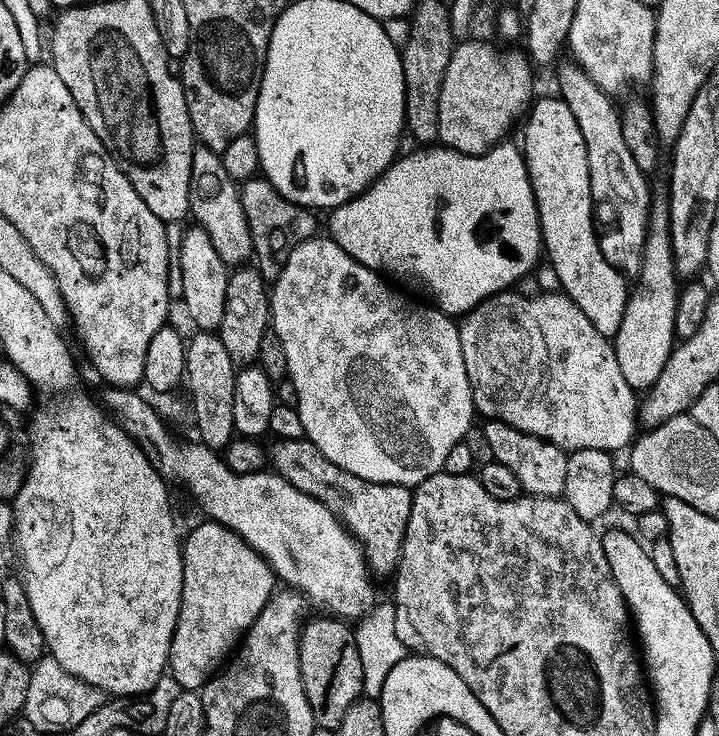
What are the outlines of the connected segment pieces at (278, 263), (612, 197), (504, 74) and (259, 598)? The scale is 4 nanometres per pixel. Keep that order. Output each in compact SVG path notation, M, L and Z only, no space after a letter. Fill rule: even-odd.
M253 178L239 185L242 210L246 214L246 226L250 226L250 242L254 266L265 282L274 282L286 266L286 258L304 240L313 239L316 232L317 213L311 208L290 202L274 190L270 181Z
M574 62L559 66L556 72L558 94L570 108L582 140L586 145L587 166L590 173L591 194L595 201L608 202L616 214L616 225L612 231L599 237L602 256L626 276L640 273L641 254L648 233L648 218L651 208L652 190L648 186L648 176L639 169L626 147L621 130L621 120L611 97Z
M484 40L478 41L476 48L488 56L454 54L446 67L438 97L439 143L467 156L477 156L501 143L507 137L504 135L511 130L512 123L527 113L534 100L534 68L523 51L499 52Z
M215 522L203 523L182 540L182 606L178 610L167 667L182 690L199 690L212 679L239 645L254 618L258 618L278 584L276 573L264 557L234 534L234 530Z

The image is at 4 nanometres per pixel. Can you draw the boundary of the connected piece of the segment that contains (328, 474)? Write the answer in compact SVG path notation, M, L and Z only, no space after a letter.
M307 438L276 440L270 448L270 464L277 476L290 482L302 494L310 494L336 515L364 550L364 559L377 577L391 577L400 561L406 522L410 522L413 489L407 484L379 484L358 478L342 466L334 466Z

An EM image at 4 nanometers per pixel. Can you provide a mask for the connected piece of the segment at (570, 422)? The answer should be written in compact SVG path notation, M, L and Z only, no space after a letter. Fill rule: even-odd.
M559 291L556 292L548 292L545 294L534 294L534 316L520 316L520 326L516 326L518 328L518 334L520 334L520 338L524 338L524 342L530 342L530 340L534 340L534 322L536 322L536 326L544 332L544 338L546 338L546 342L548 342L549 348L534 348L534 344L518 344L516 340L512 342L512 336L510 336L510 342L506 342L508 346L478 346L478 344L484 344L482 340L478 340L480 338L480 332L484 332L482 330L482 324L494 324L498 318L498 312L496 312L496 304L492 304L490 302L490 306L485 306L482 304L482 310L477 310L477 308L472 309L471 312L467 313L459 321L458 327L460 330L460 341L462 344L466 344L466 346L462 346L462 358L466 362L466 374L470 378L470 382L472 386L478 386L478 380L476 380L476 366L474 366L474 362L470 362L470 358L474 358L474 356L478 356L478 354L484 354L484 356L490 356L490 374L494 374L492 376L492 382L498 386L498 378L504 378L502 374L506 374L506 370L508 370L508 376L510 376L510 380L516 384L516 378L520 378L520 382L522 382L522 370L524 370L524 388L510 388L508 390L508 418L510 418L510 426L514 426L518 430L522 430L526 434L534 434L538 438L542 438L543 440L549 440L552 444L557 444L559 448L565 450L575 450L580 448L589 448L590 450L600 450L607 452L609 454L616 454L616 451L619 448L627 449L629 445L633 443L634 435L638 430L638 396L633 388L628 384L626 378L623 377L622 367L618 366L618 358L615 357L615 350L613 348L613 341L609 339L607 336L603 336L602 334L598 334L598 330L594 330L594 326L590 326L590 318L586 318L586 314L582 314L582 310L578 310L578 306L573 302L569 296L565 296L561 294ZM508 348L508 362L506 360L502 360L502 354L506 354L504 350Z

